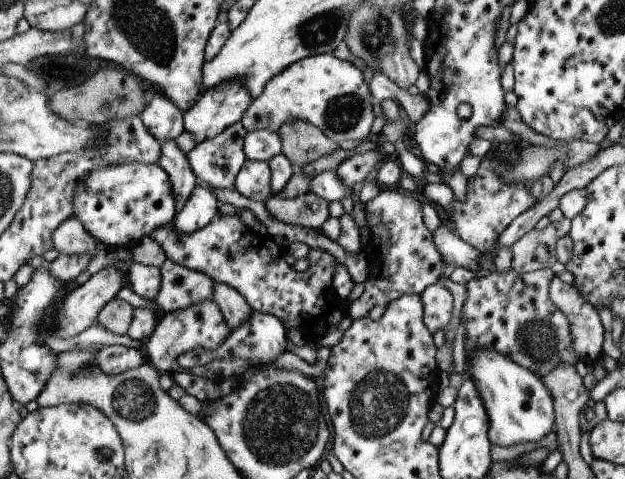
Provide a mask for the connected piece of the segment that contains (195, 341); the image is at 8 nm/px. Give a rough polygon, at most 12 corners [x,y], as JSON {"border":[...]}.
{"border":[[208,299],[160,317],[149,364],[170,364],[196,346],[226,342],[230,326]]}

